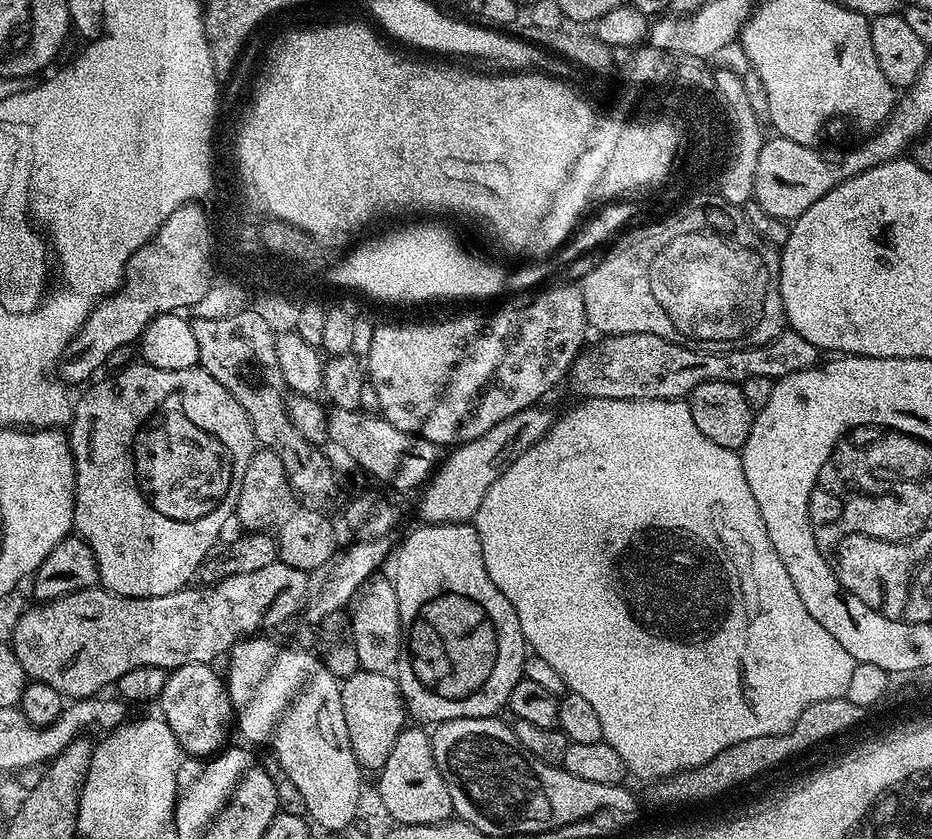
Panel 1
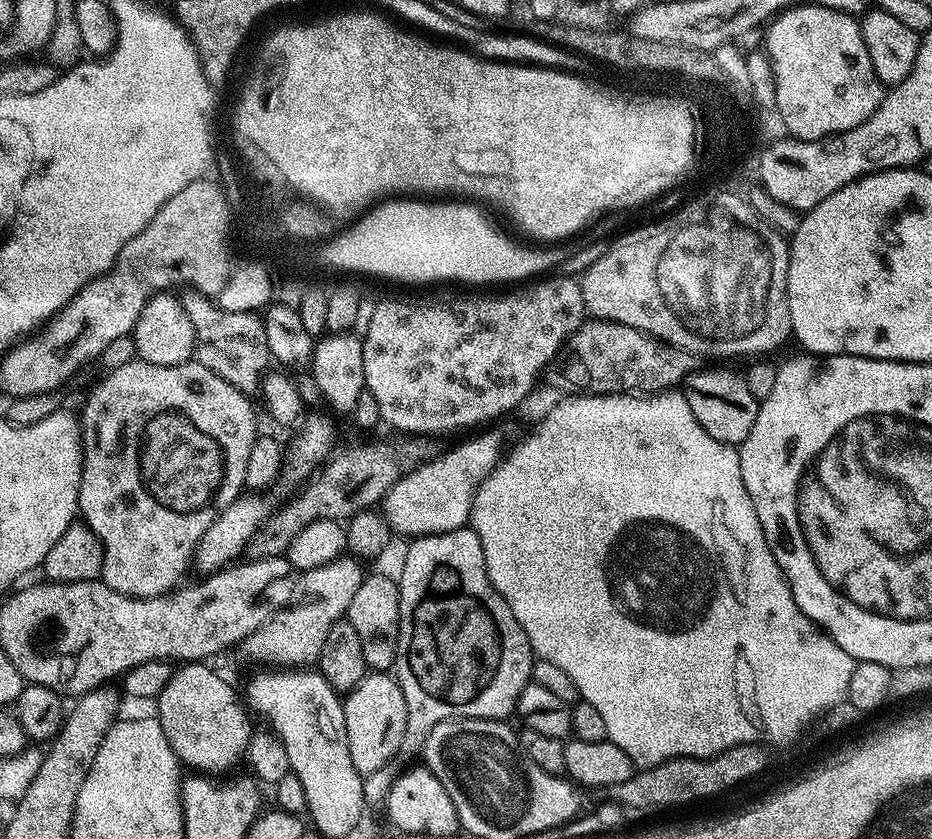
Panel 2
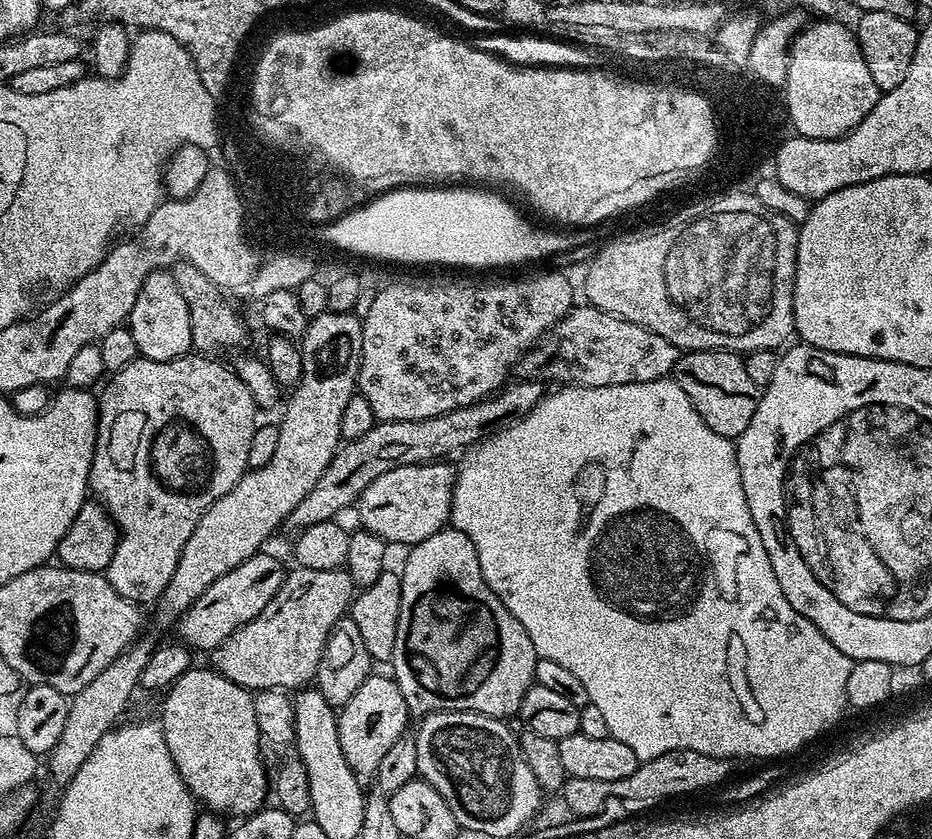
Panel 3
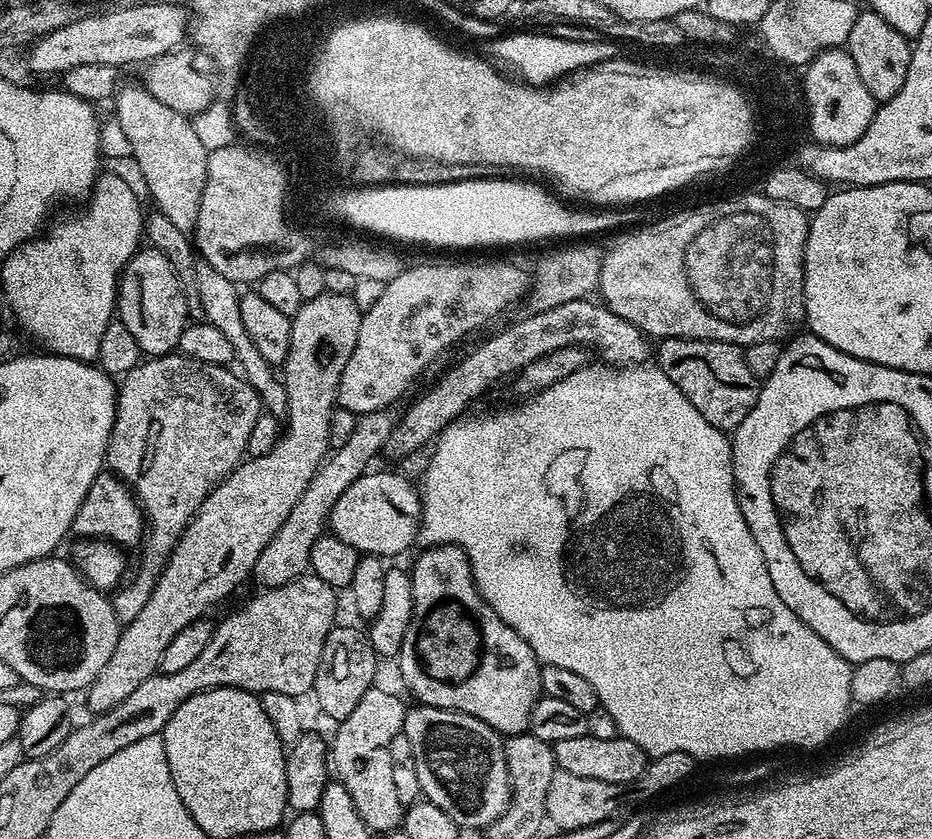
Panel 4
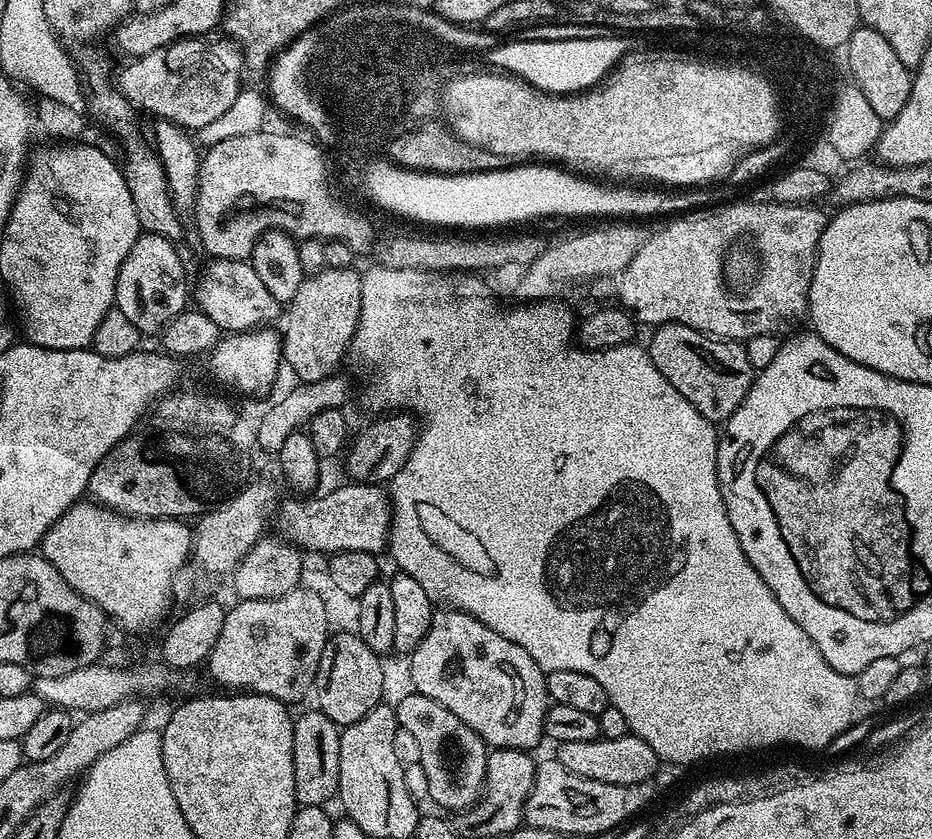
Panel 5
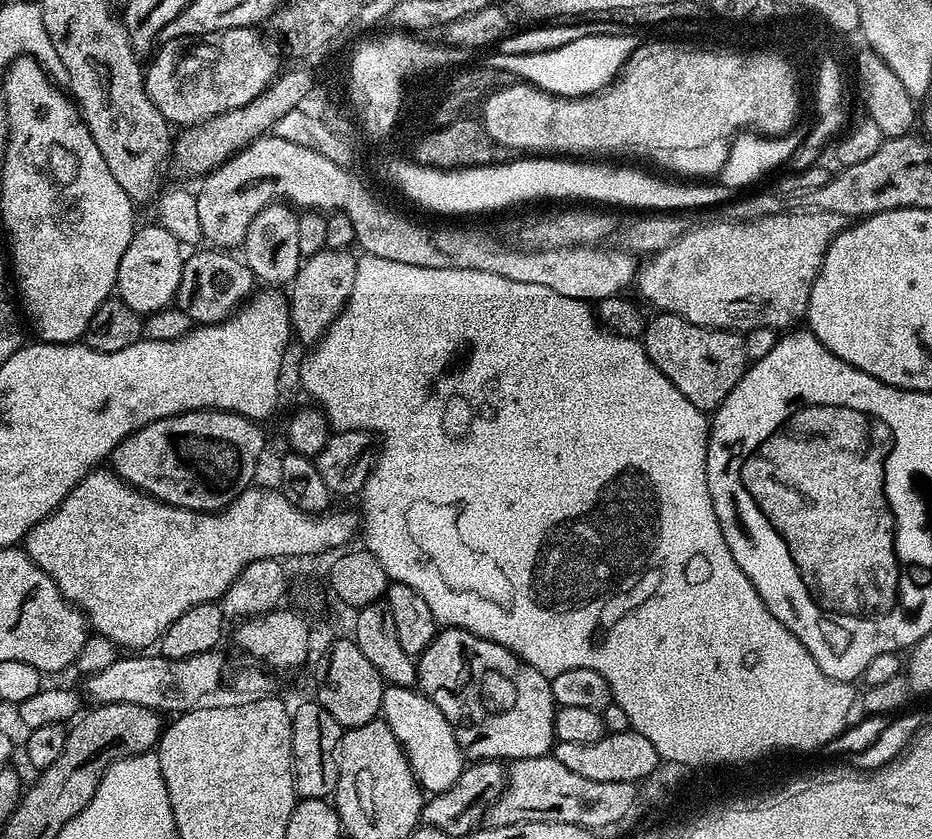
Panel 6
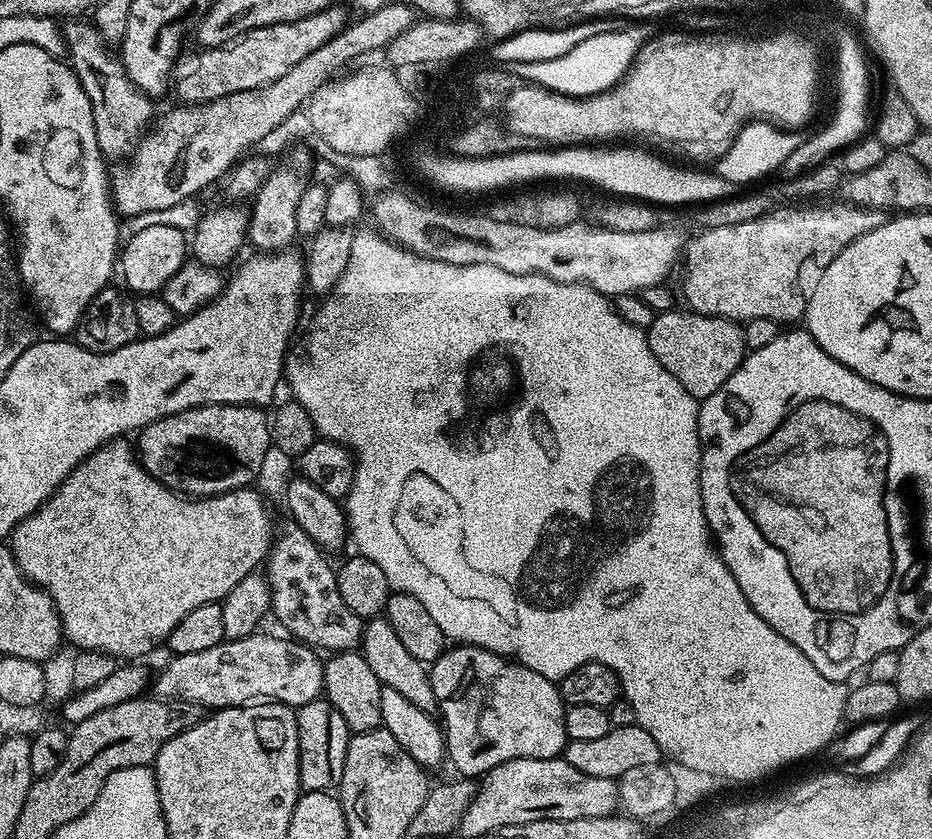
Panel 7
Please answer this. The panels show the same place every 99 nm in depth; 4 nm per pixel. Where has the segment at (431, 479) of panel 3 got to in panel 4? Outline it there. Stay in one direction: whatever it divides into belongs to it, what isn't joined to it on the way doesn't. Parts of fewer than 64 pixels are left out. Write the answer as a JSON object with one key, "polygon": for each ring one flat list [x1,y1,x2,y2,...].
{"polygon":[[368,470,363,476,346,490,335,502,330,517,331,535,342,538,342,542,350,542,354,550,369,556,389,558,388,556,400,556,412,543,417,543,420,535,420,521,422,519,422,496,416,488,404,476,396,472,374,472]]}

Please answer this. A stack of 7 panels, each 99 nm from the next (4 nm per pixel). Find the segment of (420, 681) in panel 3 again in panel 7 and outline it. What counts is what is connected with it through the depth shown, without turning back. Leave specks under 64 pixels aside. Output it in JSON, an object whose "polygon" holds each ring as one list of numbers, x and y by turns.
{"polygon":[[473,644,449,647,430,665,432,689,438,709,439,719,444,730,446,752,452,756,476,756,477,773,483,774,492,769,493,764,501,764,514,758,557,759,568,743,564,725,564,700,555,683,542,674,526,666,500,656]]}

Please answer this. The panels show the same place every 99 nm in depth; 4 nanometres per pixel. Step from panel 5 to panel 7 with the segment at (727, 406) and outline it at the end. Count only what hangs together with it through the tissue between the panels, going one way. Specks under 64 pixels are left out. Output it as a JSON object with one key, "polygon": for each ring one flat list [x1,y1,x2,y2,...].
{"polygon":[[691,310,683,311,653,315,646,335,654,358,658,358,658,362,662,362,662,366,666,366,678,382,682,382,682,390,699,402,714,394,714,390,718,390,722,382,738,370,746,355,744,333,737,321,703,316]]}

